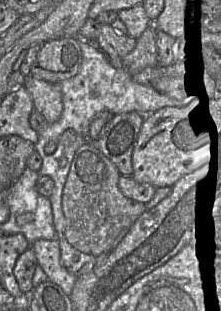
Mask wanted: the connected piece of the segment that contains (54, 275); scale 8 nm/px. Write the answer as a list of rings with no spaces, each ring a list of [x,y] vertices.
[[[39,239],[31,247],[48,280],[70,295],[76,281],[76,275],[67,271],[62,265],[58,240]]]

